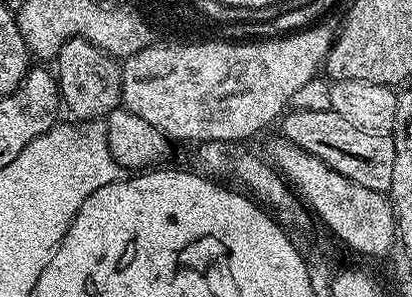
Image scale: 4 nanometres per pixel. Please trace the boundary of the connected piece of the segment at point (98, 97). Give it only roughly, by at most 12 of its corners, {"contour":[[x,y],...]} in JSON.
{"contour":[[88,39],[57,56],[64,108],[99,121],[120,106],[120,64]]}

